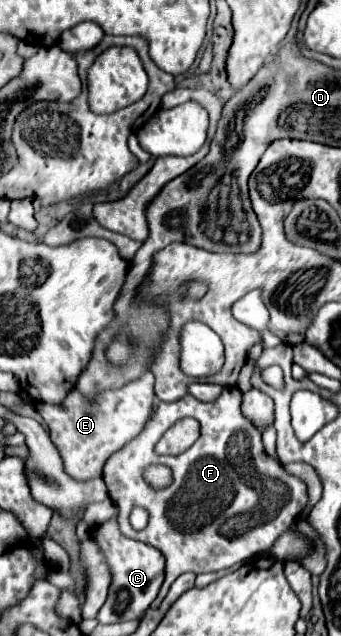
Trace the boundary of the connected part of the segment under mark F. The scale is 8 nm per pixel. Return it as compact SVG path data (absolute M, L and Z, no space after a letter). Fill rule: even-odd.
M238 389L224 391L214 403L202 403L192 395L186 395L176 403L160 403L144 431L108 459L104 481L112 501L120 509L118 523L122 535L156 547L166 559L166 579L150 605L152 609L160 607L170 585L182 573L192 571L198 575L228 569L248 561L248 557L268 551L276 543L276 537L296 523L308 503L308 487L304 481L292 477L280 461L264 451L262 433L242 415ZM184 417L194 417L200 423L198 441L176 457L158 455L154 445L168 427ZM154 463L172 469L174 481L168 487L154 489L144 481L144 469ZM244 467L248 471L248 481L244 479ZM132 507L150 511L146 529L132 529L128 521ZM234 533L236 539L230 537Z

